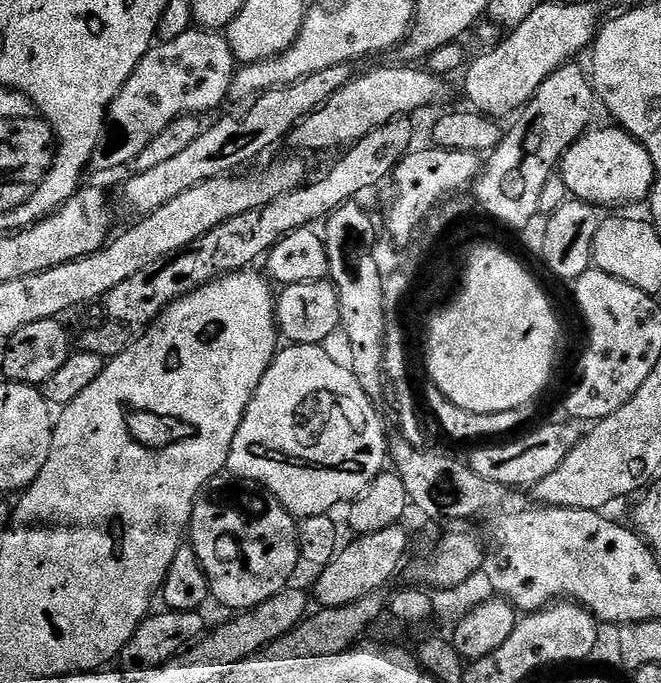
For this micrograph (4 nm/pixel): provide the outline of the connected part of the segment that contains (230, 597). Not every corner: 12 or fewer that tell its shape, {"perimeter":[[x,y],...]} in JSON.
{"perimeter":[[215,476],[190,546],[211,599],[251,610],[302,564],[297,517]]}

